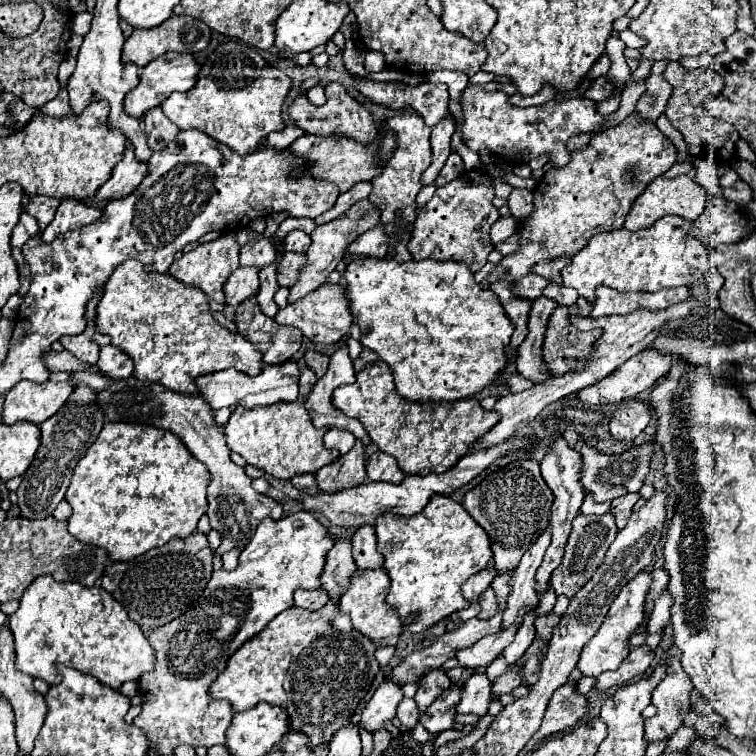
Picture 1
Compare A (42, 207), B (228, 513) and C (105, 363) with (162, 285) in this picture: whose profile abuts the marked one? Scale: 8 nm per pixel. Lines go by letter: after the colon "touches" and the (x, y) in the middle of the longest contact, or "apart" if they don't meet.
A: apart
B: touches (163, 386)
C: touches (126, 354)

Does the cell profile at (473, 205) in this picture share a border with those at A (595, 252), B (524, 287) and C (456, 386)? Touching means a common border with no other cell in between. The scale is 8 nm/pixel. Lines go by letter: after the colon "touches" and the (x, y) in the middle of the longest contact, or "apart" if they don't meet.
A: apart
B: apart
C: touches (444, 261)

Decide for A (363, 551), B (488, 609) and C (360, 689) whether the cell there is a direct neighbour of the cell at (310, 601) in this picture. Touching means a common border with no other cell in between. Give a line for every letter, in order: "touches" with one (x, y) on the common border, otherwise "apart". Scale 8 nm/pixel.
A: apart
B: apart
C: touches (310, 611)

